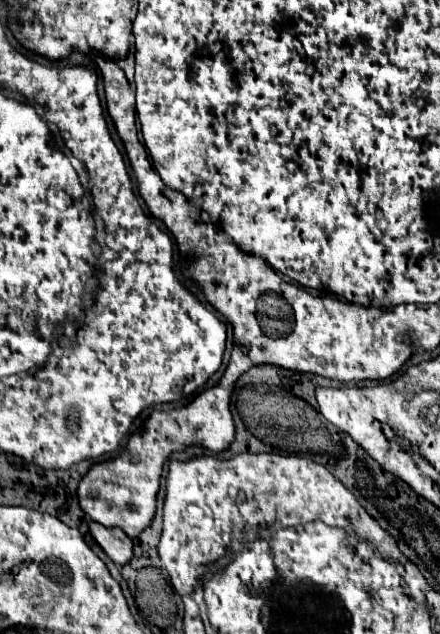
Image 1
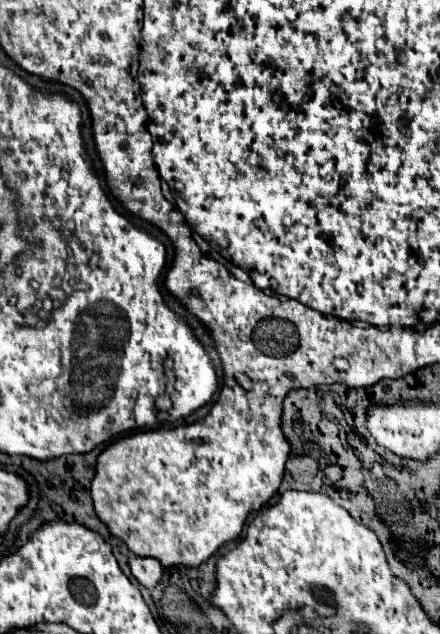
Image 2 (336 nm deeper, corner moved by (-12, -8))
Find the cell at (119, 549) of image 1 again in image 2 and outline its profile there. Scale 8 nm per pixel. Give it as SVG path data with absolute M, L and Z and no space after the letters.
M130 557L130 569L132 575L148 589L154 589L162 577L162 565L156 559Z

